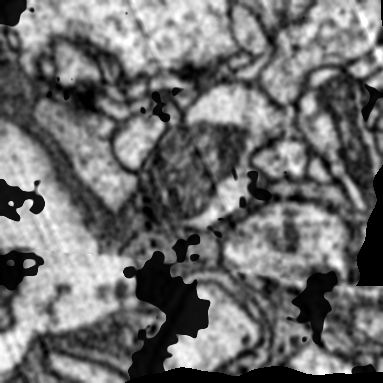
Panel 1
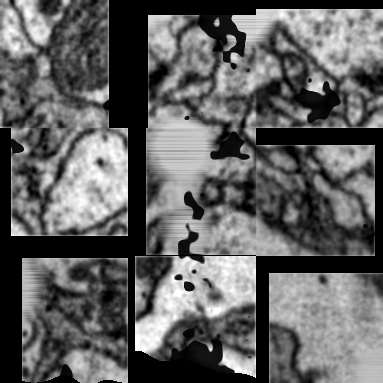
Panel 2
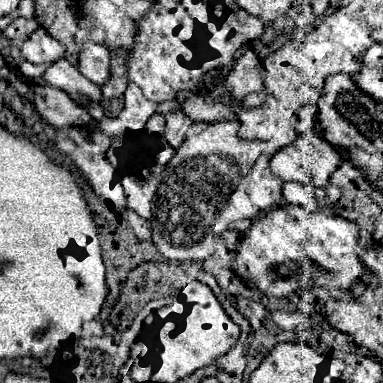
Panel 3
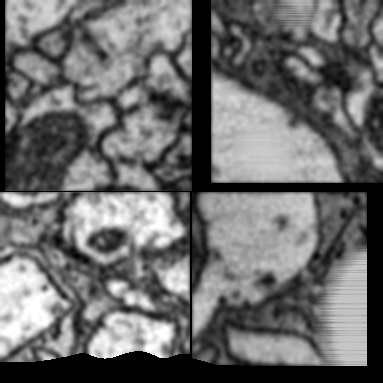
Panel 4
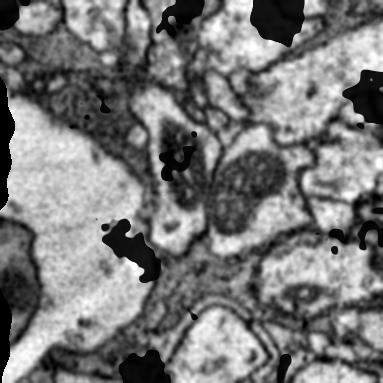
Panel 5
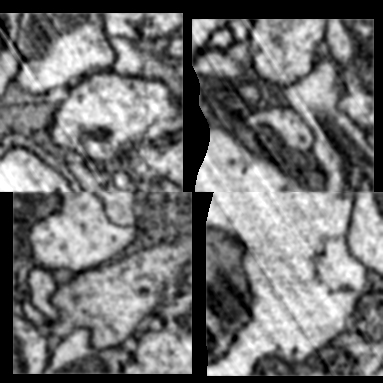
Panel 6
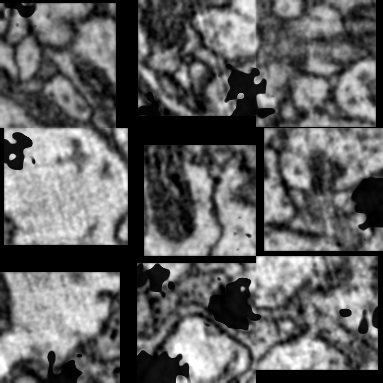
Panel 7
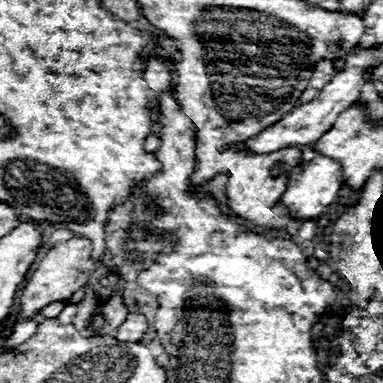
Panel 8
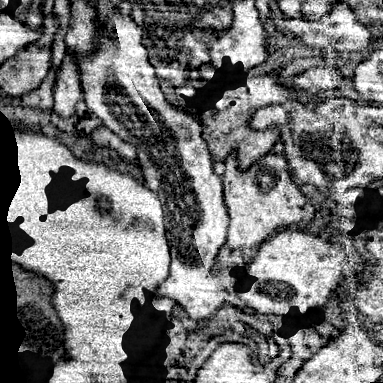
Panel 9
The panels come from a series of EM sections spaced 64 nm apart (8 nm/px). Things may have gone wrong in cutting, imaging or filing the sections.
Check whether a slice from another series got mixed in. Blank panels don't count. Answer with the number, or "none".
8

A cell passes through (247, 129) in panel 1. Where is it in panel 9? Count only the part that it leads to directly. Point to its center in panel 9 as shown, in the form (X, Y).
(261, 200)

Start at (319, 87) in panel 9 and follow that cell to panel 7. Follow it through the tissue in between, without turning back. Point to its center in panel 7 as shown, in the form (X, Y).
(308, 92)

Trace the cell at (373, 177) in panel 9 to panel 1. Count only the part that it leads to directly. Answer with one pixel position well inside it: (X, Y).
(286, 160)

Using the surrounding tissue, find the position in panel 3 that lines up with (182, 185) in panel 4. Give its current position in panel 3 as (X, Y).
(348, 206)

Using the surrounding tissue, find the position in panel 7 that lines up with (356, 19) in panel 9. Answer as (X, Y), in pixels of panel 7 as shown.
(341, 29)

